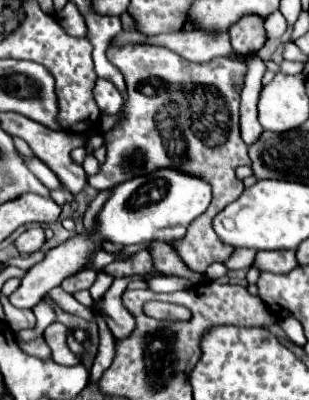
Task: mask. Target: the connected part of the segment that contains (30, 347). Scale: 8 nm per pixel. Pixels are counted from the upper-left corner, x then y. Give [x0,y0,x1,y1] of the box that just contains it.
[20,337,50,359]

